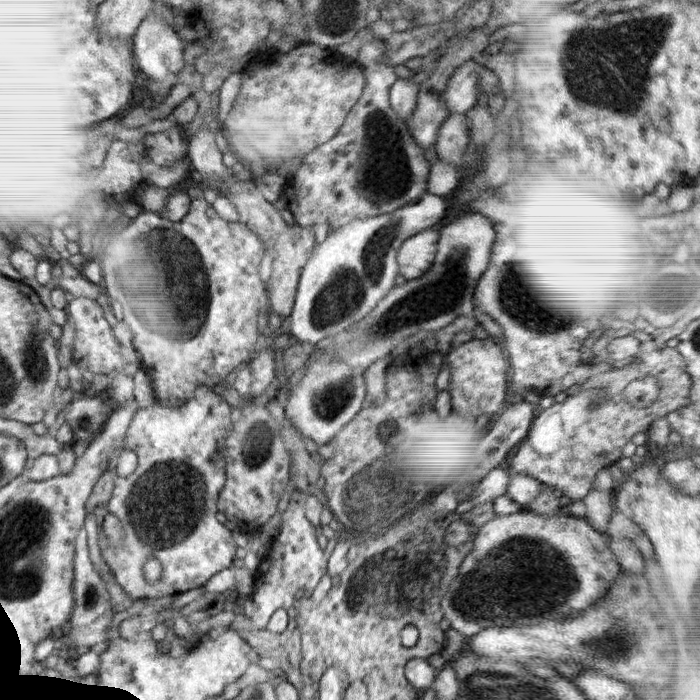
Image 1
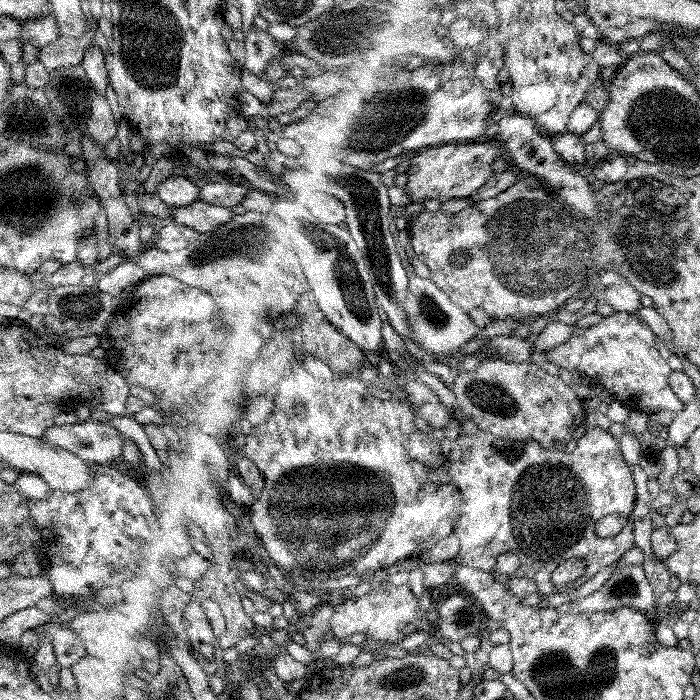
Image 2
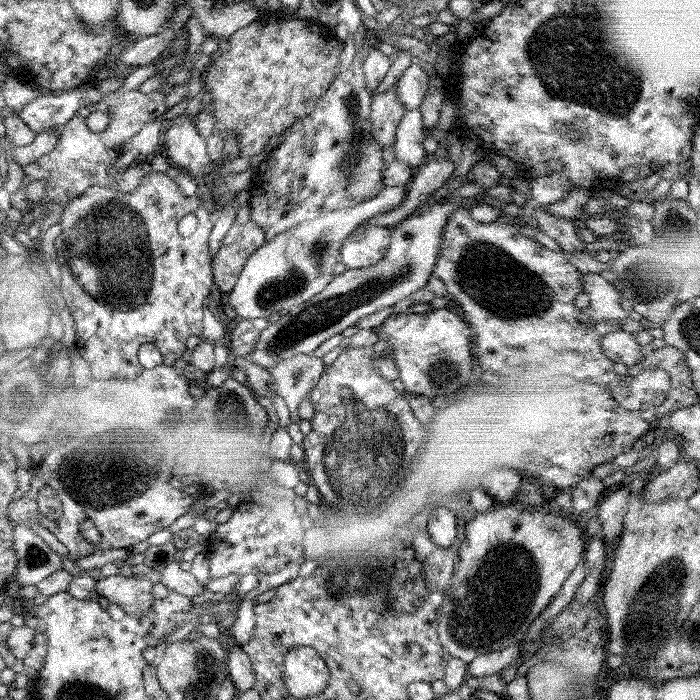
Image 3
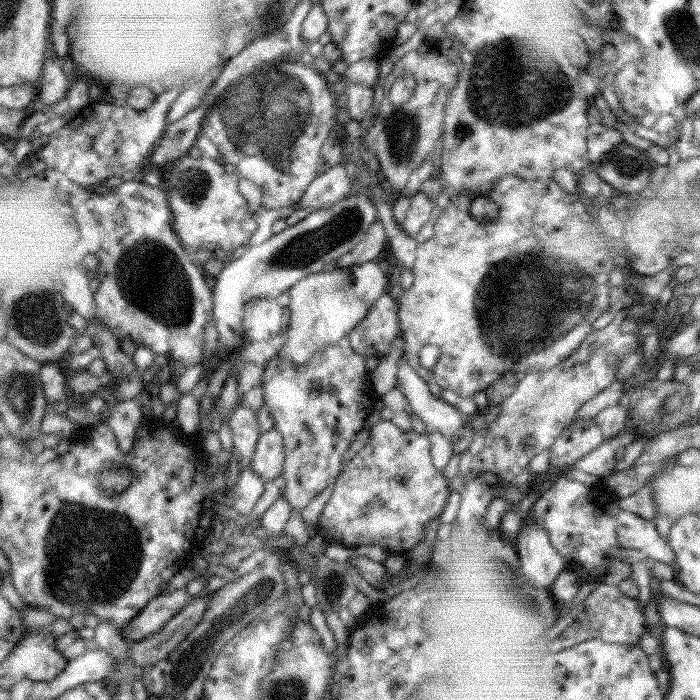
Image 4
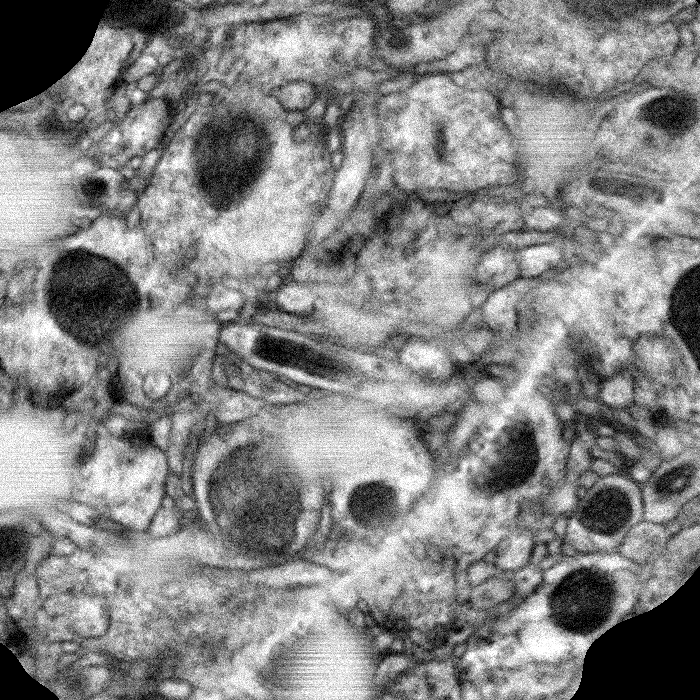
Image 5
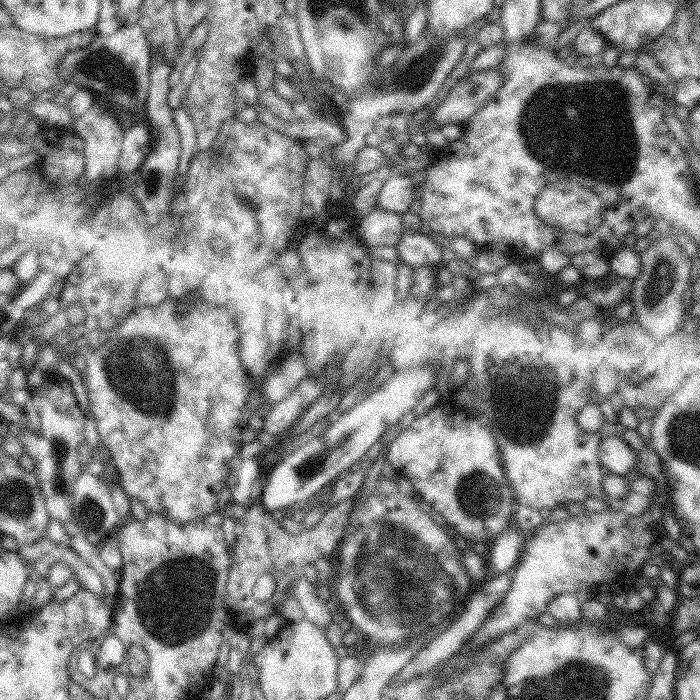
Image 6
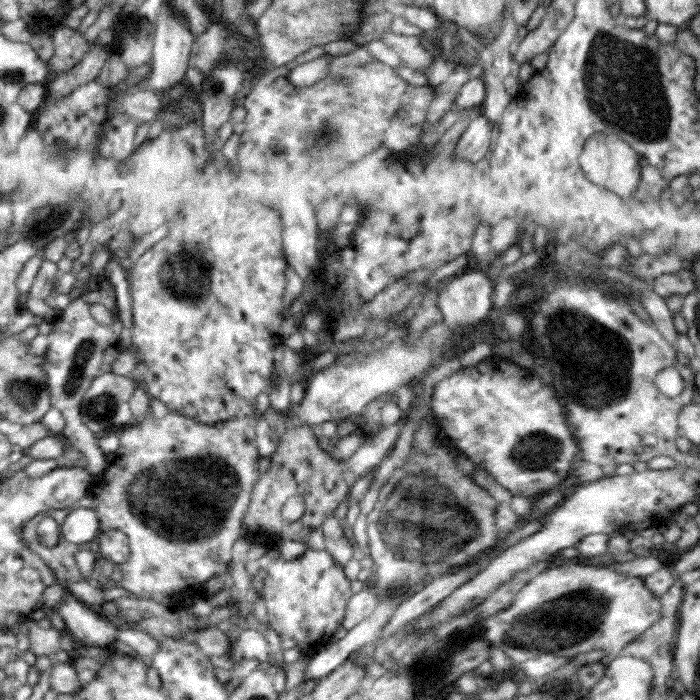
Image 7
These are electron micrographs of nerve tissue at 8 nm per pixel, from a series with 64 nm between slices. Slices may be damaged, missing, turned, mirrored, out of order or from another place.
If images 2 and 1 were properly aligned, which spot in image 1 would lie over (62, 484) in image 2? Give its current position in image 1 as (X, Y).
(100, 21)

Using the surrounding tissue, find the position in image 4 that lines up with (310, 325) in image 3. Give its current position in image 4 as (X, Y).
(310, 243)

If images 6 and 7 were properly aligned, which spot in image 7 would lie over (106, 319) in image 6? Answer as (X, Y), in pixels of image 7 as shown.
(157, 216)

